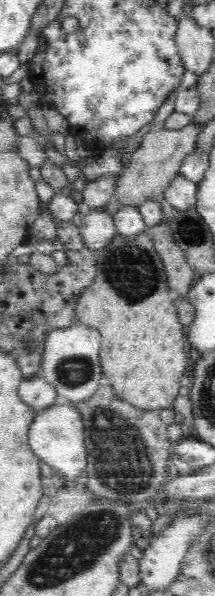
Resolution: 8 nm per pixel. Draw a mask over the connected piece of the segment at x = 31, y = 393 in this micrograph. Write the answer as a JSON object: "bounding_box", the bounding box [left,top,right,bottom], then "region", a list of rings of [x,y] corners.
{"bounding_box":[18,374,60,411],"region":[[[39,374],[27,377],[18,386],[18,395],[22,402],[40,411],[60,402],[57,390],[48,384]]]}

